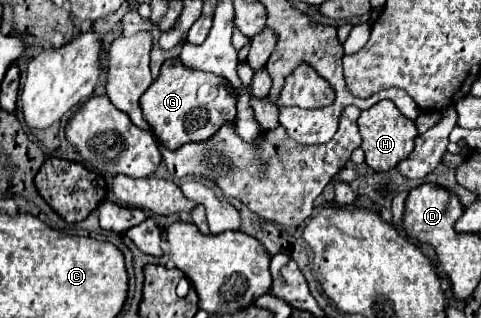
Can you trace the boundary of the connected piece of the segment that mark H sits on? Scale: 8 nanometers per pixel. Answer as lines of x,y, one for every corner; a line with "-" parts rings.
379,101
377,105
369,107
359,117
359,133
363,137
361,149
365,151
365,163
375,171
389,171
393,169
403,157
407,157
413,151
413,141
417,135
415,123
409,121
399,113
399,109
393,105
393,101

